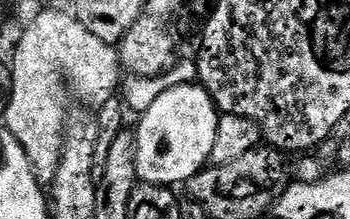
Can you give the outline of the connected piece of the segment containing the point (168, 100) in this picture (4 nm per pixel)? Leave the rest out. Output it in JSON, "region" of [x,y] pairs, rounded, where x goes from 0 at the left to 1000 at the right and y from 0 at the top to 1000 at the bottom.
{"region":[[[557,374],[509,388],[497,406],[474,411],[446,447],[434,484],[417,511],[403,516],[389,598],[389,776],[394,822],[409,845],[446,840],[454,849],[511,849],[529,845],[560,790],[603,744],[609,667],[617,658],[620,584],[629,511],[614,489],[609,447],[589,420],[580,388]]]}

